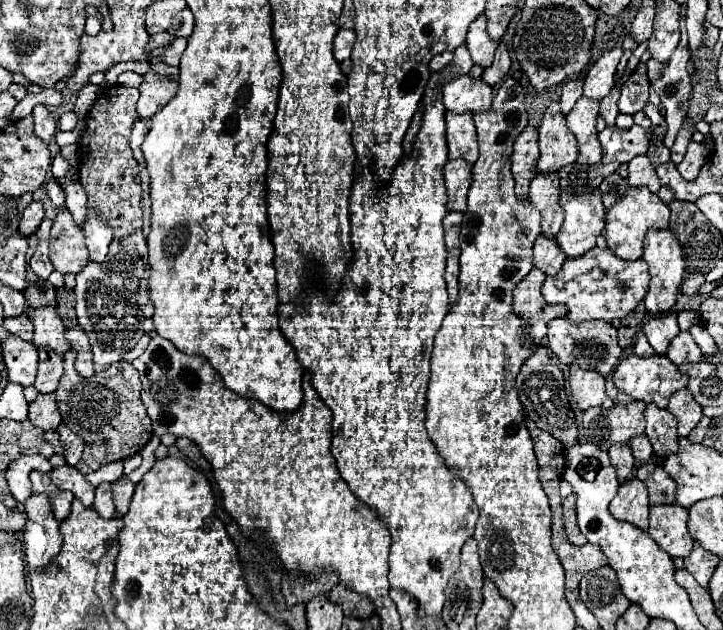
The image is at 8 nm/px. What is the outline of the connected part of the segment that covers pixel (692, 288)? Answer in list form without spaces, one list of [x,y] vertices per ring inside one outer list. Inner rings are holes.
[[[691,273],[691,275],[683,281],[681,291],[683,291],[685,295],[693,295],[693,293],[699,291],[699,287],[701,287],[703,283],[705,283],[705,275],[703,275],[703,273]]]

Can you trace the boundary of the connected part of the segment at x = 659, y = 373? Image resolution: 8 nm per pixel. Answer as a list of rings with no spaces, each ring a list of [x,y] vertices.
[[[629,355],[627,359],[623,359],[617,365],[617,369],[613,373],[613,383],[619,391],[631,395],[633,399],[643,401],[647,405],[655,403],[657,407],[665,409],[669,397],[687,387],[689,377],[685,373],[681,373],[665,355],[653,355],[653,357],[647,357],[647,359],[639,359],[637,355]]]

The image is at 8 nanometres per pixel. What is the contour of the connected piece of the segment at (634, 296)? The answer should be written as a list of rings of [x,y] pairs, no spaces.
[[[597,237],[597,245],[589,249],[589,253],[567,259],[561,271],[555,277],[547,277],[541,293],[547,303],[563,303],[569,307],[567,319],[573,323],[601,319],[613,323],[617,319],[625,319],[635,307],[643,301],[649,291],[649,271],[643,259],[639,261],[625,261],[613,255],[605,243],[605,237]]]

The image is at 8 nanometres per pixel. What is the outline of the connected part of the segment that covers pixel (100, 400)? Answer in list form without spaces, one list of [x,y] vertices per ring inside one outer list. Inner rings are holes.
[[[73,349],[67,351],[63,359],[65,359],[65,371],[55,391],[55,397],[57,397],[57,407],[61,411],[63,423],[75,435],[81,435],[81,439],[85,439],[83,457],[75,465],[79,473],[87,475],[107,463],[123,461],[137,455],[153,435],[151,419],[139,397],[141,379],[137,375],[137,369],[131,367],[129,361],[119,361],[95,373],[93,377],[85,379],[73,367],[75,363]]]

